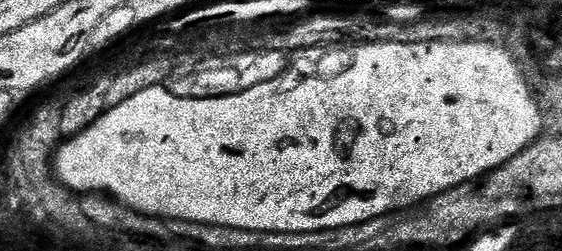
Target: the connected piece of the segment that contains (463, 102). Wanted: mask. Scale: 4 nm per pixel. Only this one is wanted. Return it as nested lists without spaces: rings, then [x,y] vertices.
[[[361,41],[359,44],[315,46],[299,51],[282,76],[234,96],[180,98],[163,85],[146,88],[136,96],[123,100],[117,107],[106,109],[96,122],[76,137],[61,141],[54,155],[54,173],[61,186],[72,192],[77,190],[77,195],[103,192],[109,198],[150,217],[229,226],[263,234],[309,234],[392,216],[395,210],[404,212],[427,203],[447,190],[467,187],[472,184],[468,182],[475,178],[481,179],[499,166],[505,166],[541,137],[544,118],[540,110],[541,103],[524,79],[520,65],[513,58],[513,51],[495,42]]]

